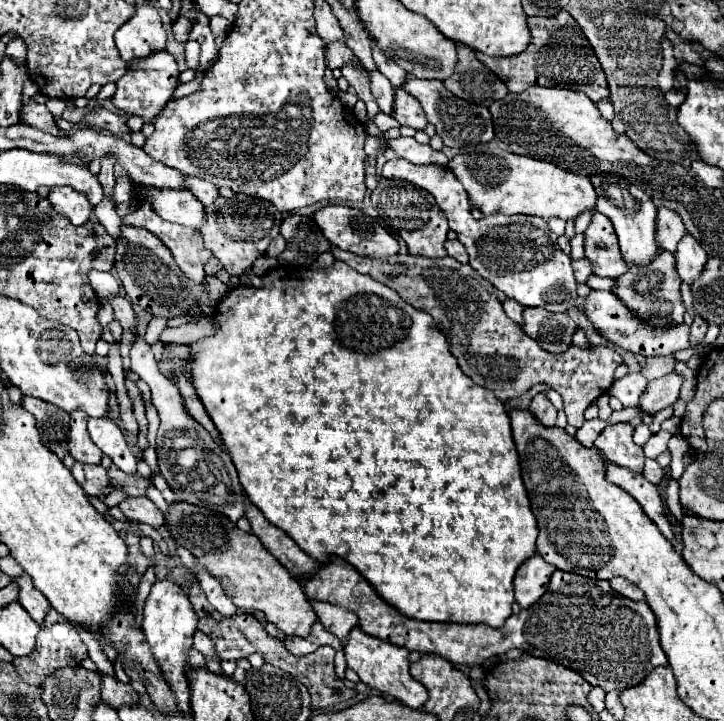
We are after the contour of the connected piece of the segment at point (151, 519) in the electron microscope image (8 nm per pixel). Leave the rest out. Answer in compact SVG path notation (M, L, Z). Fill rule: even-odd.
M128 497L118 505L118 509L132 521L148 523L154 529L160 529L164 525L164 517L160 509L148 499L148 497Z

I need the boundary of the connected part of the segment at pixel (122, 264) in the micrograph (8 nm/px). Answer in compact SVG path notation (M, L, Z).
M128 225L120 227L114 267L118 271L118 279L124 285L126 297L150 317L174 319L178 315L184 315L194 303L198 303L202 295L210 299L212 307L218 307L218 303L230 291L230 287L224 285L216 275L206 275L202 285L192 285L192 281L188 281L184 273L180 273L180 267L172 261L172 253L168 253L168 247L156 235L146 229L136 229Z

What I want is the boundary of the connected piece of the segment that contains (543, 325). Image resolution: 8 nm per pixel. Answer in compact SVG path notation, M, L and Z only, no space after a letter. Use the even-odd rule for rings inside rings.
M524 309L524 331L550 353L562 353L572 343L576 323L566 313Z

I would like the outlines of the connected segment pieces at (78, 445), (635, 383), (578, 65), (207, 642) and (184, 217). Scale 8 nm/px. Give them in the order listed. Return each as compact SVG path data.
M72 413L70 415L70 443L68 451L78 463L94 463L98 465L102 461L102 451L92 443L88 431L86 431L88 417L84 413Z
M628 373L626 377L614 381L614 385L610 387L610 393L618 397L624 407L638 407L646 387L648 387L648 381L644 379L642 373Z
M560 11L554 17L528 17L528 25L532 29L532 43L526 51L512 57L488 57L484 53L476 53L476 57L492 69L512 93L522 93L530 85L540 87L562 87L576 89L588 95L594 103L602 99L610 99L608 81L604 77L604 69L598 57L592 53L592 47L586 47L586 37L582 35L578 23L568 11Z
M200 631L194 633L194 649L198 649L204 657L210 657L210 659L216 659L216 661L222 661L220 655L216 655L216 651L212 649L212 637L208 637L206 633L200 633Z
M150 189L150 201L154 211L172 223L192 227L196 231L202 229L206 221L206 207L192 197L188 191L172 191L172 189Z

